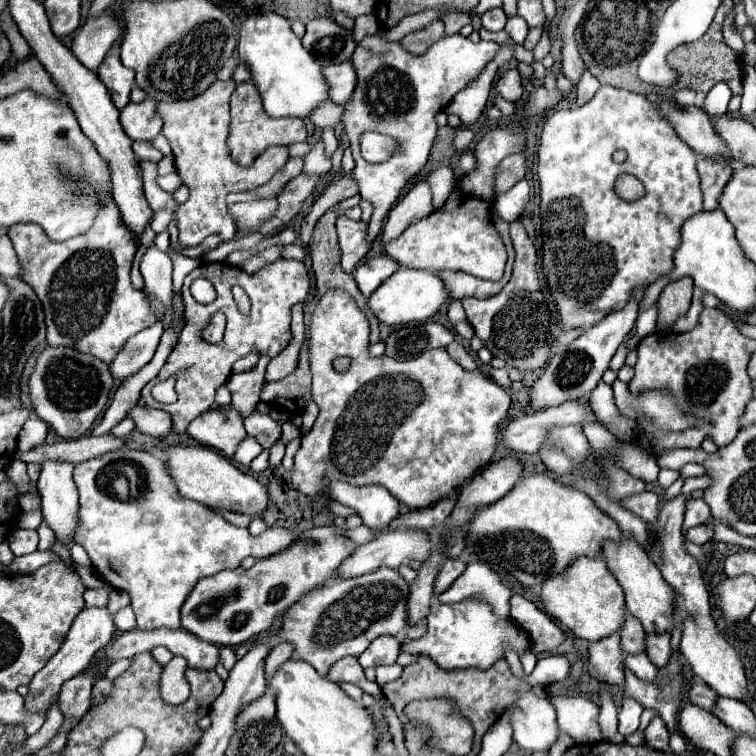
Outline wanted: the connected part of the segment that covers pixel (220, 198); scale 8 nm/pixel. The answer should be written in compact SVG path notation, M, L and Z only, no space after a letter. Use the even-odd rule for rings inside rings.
M231 79L215 81L205 93L189 101L157 105L157 113L163 119L163 135L167 137L175 155L177 173L181 181L189 187L189 199L179 205L175 213L181 247L195 247L213 233L219 233L223 241L233 239L235 221L227 213L225 197L235 191L257 189L289 161L287 147L269 147L255 159L251 167L241 167L231 161L225 141L229 135L229 97L235 87L237 83Z

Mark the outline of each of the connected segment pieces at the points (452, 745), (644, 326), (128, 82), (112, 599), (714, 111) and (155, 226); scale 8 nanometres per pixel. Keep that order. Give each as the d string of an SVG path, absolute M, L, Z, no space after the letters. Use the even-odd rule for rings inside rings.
M429 699L429 701L413 701L405 707L405 713L411 719L417 719L431 727L433 737L429 745L441 747L455 755L465 755L471 749L473 741L473 725L467 717L461 717L457 709L453 709L453 701L445 699Z
M653 305L647 310L640 311L635 323L636 336L643 339L643 337L654 333L656 330L657 317L658 309L656 305Z
M117 45L107 53L105 61L97 69L97 75L107 85L115 107L123 109L129 103L129 95L131 95L131 89L135 85L135 73L121 63Z
M114 589L109 595L109 601L106 607L107 609L109 609L109 612L112 615L115 615L120 609L125 608L129 604L130 604L129 595L124 591Z
M717 83L703 99L701 103L701 109L711 115L711 117L717 117L717 115L723 115L727 113L727 105L729 105L729 99L731 99L731 89L727 87L727 83Z
M157 211L155 213L155 217L153 217L153 221L151 221L151 229L155 231L155 233L161 233L161 231L167 231L167 227L169 227L169 223L173 221L173 213L169 211Z

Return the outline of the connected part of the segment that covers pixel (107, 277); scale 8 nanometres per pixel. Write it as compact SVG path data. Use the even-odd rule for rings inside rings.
M105 201L103 207L105 209L99 211L95 225L87 233L77 235L69 241L53 243L45 237L43 229L33 223L13 225L9 229L9 239L23 265L23 281L33 287L33 291L43 303L47 323L47 345L67 345L111 363L129 337L155 323L155 311L147 295L143 291L133 289L129 279L133 255L137 251L135 237L125 227L121 213L113 201Z

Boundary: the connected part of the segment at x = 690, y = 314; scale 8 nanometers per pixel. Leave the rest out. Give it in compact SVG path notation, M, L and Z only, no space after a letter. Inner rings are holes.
M695 289L693 293L693 298L691 301L690 308L685 316L678 319L678 327L676 326L676 333L684 333L691 331L698 322L701 311L703 310L703 305L701 305L701 297L703 297L703 291Z

